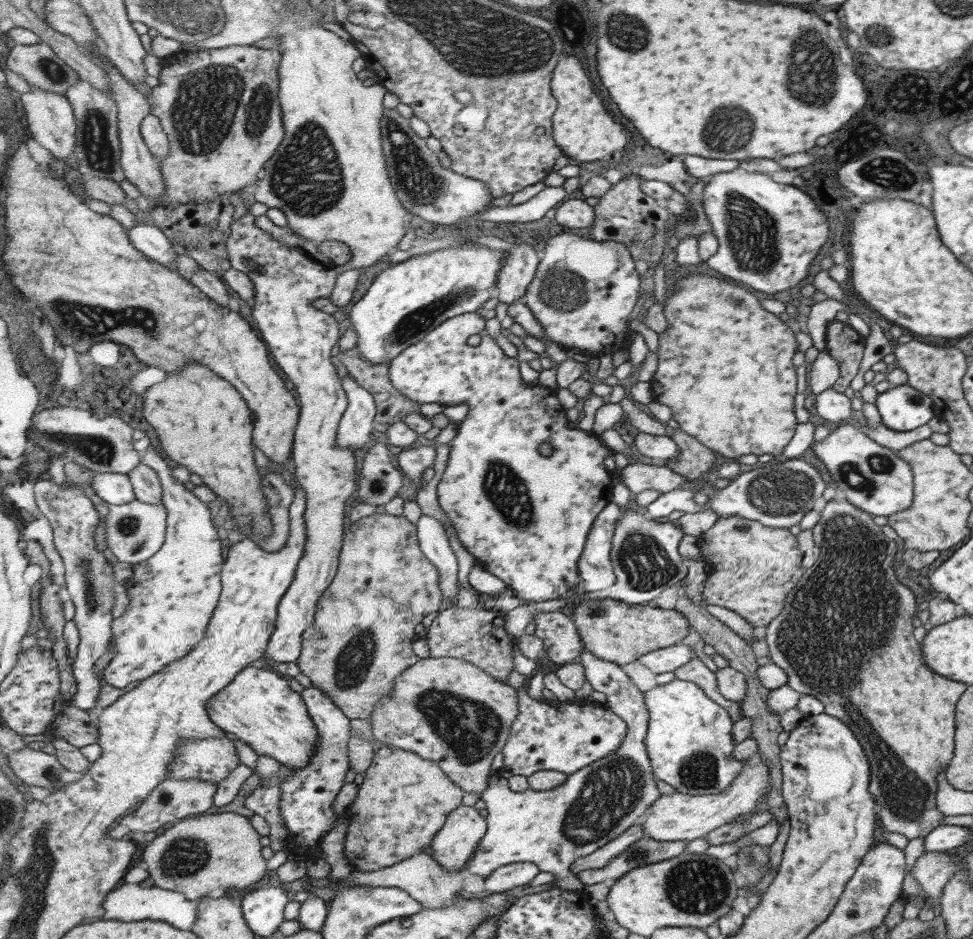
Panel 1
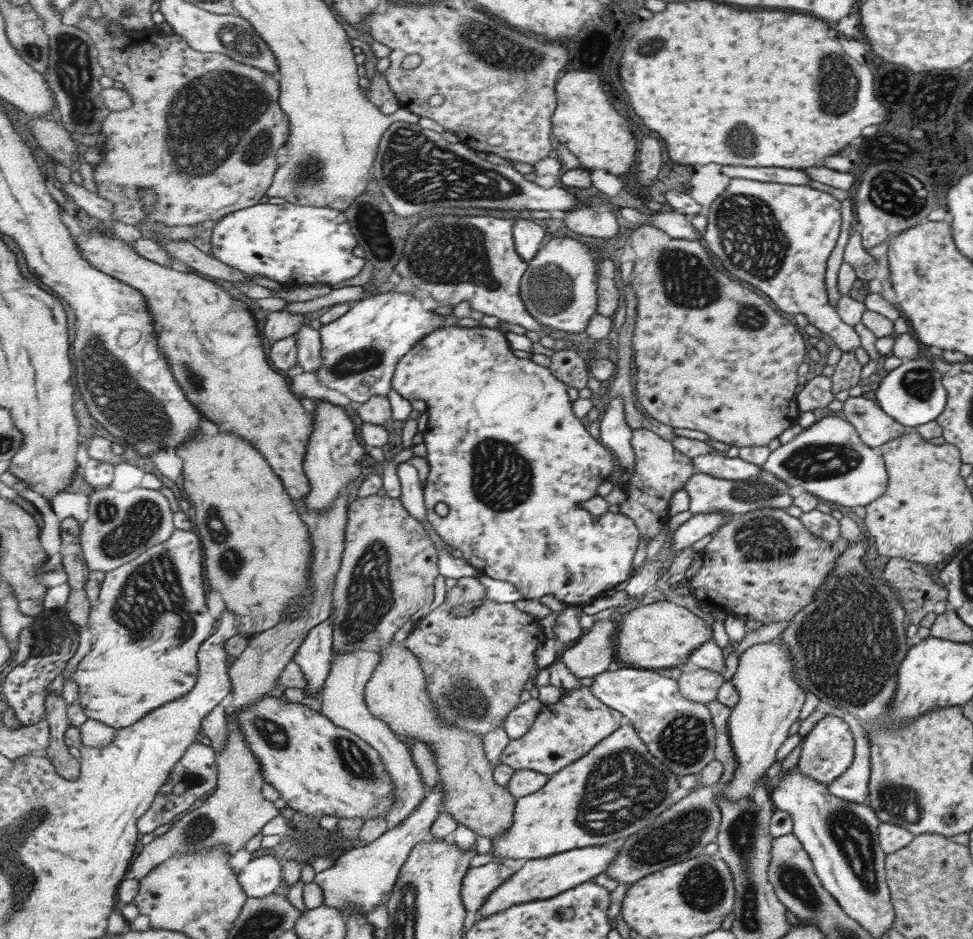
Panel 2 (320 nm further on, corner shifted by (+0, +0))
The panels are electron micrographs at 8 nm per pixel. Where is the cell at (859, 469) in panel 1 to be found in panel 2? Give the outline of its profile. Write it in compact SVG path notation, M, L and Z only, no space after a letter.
M839 416L823 417L802 429L786 444L770 452L759 468L794 490L852 510L871 504L887 488L887 472L879 451L859 440L854 426Z

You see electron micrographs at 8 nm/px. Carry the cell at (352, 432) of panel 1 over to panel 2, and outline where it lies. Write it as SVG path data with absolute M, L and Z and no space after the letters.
M309 324L303 325L297 332L299 363L305 372L316 372L322 365L322 335Z

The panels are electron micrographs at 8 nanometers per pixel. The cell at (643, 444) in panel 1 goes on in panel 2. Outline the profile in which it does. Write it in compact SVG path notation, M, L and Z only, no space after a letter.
M702 454L692 458L697 472L714 475L715 478L754 482L760 468L739 457L729 458L717 454Z

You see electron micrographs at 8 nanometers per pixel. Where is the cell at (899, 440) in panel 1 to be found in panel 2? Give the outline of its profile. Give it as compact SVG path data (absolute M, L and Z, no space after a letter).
M850 396L842 402L843 418L854 426L859 440L873 449L901 436L906 429L888 417L876 402L863 396Z

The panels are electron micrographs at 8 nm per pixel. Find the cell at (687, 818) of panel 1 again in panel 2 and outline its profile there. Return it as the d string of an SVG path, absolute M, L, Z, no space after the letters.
M778 637L769 642L753 644L745 652L737 657L737 667L735 673L730 678L730 683L738 692L737 702L730 707L729 735L730 743L733 747L734 758L737 766L734 776L728 785L722 790L722 797L730 801L737 801L747 797L754 790L756 782L763 776L763 773L773 762L779 746L791 728L791 724L799 718L799 710L805 702L805 694L802 688L793 680L794 660L792 654L784 647L782 640Z

